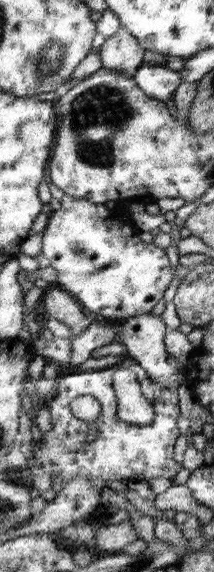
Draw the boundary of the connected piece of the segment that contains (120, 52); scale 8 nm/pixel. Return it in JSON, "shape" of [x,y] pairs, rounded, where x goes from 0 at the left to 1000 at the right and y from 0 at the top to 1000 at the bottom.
{"shape":[[[565,42],[565,47],[458,86],[481,115],[607,131],[673,110],[673,93],[687,87],[654,80],[645,68]]]}

